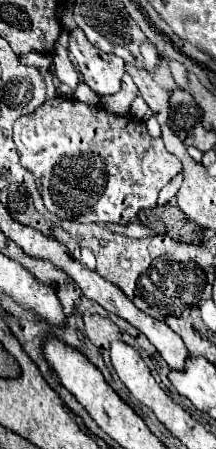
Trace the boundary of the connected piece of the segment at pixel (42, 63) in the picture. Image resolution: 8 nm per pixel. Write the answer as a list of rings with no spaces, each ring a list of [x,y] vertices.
[[[36,51],[20,55],[20,61],[22,61],[22,63],[28,63],[28,65],[34,65],[34,67],[38,67],[38,69],[50,69],[50,65],[52,65],[52,57],[50,57],[50,55],[46,55],[46,53],[36,53]]]

